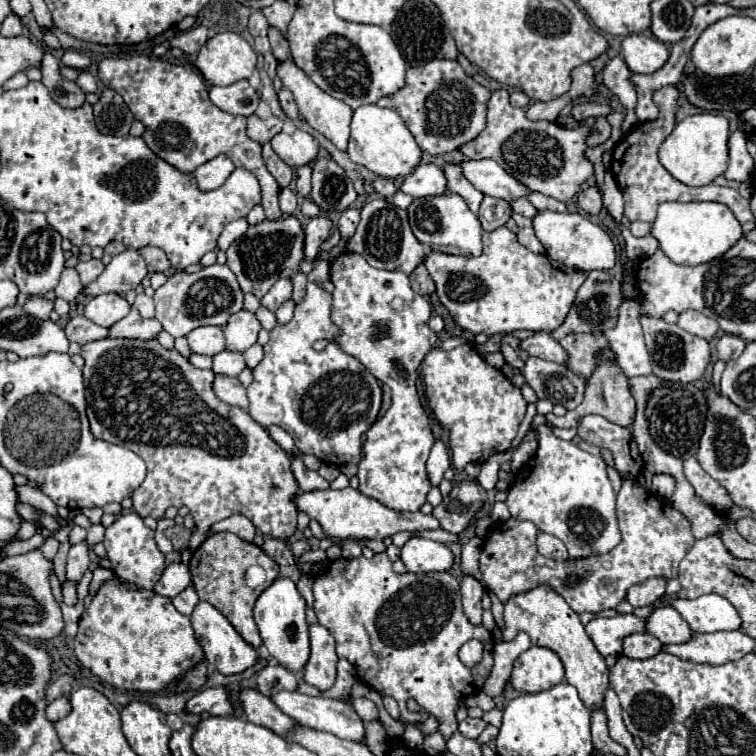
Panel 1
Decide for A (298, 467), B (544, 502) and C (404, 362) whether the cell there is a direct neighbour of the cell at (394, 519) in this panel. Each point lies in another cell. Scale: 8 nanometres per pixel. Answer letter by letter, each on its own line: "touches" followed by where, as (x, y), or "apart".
A: touches (315, 489)
B: apart
C: touches (384, 503)

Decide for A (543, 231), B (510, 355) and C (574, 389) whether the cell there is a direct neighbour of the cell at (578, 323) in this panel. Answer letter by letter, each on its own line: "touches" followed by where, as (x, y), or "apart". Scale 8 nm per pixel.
A: touches (599, 270)
B: apart
C: apart

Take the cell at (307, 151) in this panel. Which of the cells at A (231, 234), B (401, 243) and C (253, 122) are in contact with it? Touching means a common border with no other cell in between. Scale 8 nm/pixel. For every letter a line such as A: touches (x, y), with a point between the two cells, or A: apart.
A: apart
B: apart
C: touches (275, 135)

